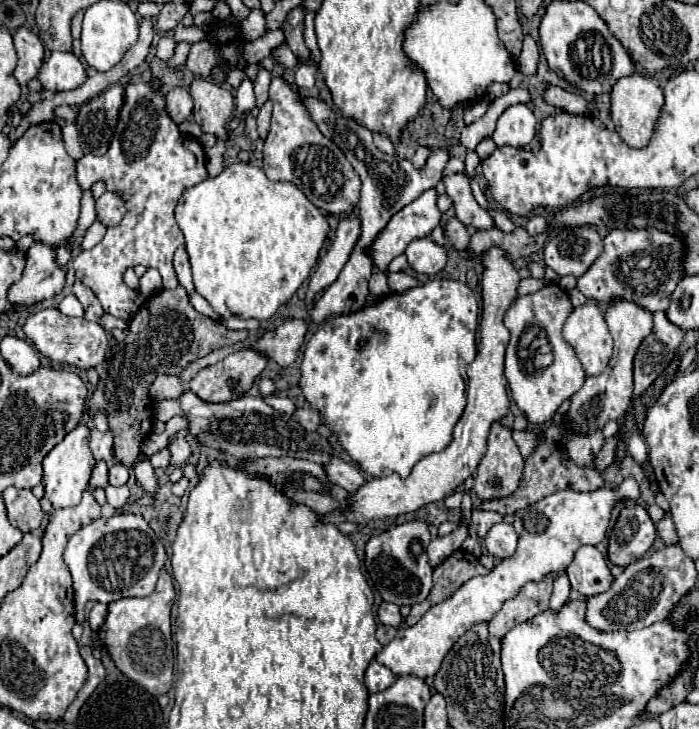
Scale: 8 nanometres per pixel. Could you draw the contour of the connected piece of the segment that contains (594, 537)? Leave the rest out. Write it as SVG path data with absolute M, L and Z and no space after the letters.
M627 478L619 488L597 488L595 492L573 492L561 490L553 496L547 496L527 508L521 508L513 514L515 532L519 544L513 556L501 560L489 574L475 576L463 582L455 594L451 594L441 604L431 606L415 626L401 626L397 636L375 656L375 660L387 666L395 676L413 674L419 678L431 678L439 670L443 656L451 650L455 640L459 640L473 624L489 622L505 600L515 598L523 584L539 582L549 574L563 572L579 546L593 544L597 546L607 532L609 512L617 500L639 498L639 486L633 478Z

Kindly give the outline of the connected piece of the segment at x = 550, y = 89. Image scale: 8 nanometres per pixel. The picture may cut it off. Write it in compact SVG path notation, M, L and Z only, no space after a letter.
M543 84L543 100L563 112L569 114L587 114L587 102L573 92L567 92L563 88L555 88L551 84Z

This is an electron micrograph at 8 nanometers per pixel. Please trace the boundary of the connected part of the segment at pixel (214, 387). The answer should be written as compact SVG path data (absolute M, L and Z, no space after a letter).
M241 348L225 360L203 368L189 382L189 388L205 402L229 402L247 394L265 364L267 358L263 354Z

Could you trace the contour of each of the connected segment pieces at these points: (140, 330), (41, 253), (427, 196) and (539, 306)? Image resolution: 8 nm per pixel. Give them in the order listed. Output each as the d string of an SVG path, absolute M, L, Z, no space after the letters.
M177 286L173 290L163 288L161 292L153 294L129 322L127 338L111 350L111 354L99 368L99 384L91 396L91 412L103 412L109 418L109 428L115 436L115 452L117 452L115 458L125 466L133 466L141 458L141 442L143 442L143 438L147 438L151 434L151 428L153 428L153 406L151 406L151 398L149 398L149 386L153 384L157 372L177 376L189 362L209 354L215 348L239 344L247 336L249 336L247 330L229 330L223 322L199 314L189 304L187 292L183 286Z
M35 242L27 250L27 266L21 280L11 286L9 300L19 306L33 306L35 302L53 298L67 282L67 266L57 264L55 248Z
M431 188L431 190L423 192L419 198L415 198L411 204L407 204L403 210L399 210L397 214L391 216L391 220L387 222L387 226L377 234L377 238L373 240L373 244L367 248L367 254L369 254L371 260L373 260L373 266L377 266L379 270L387 272L389 262L391 262L395 256L403 254L405 248L407 248L413 240L419 240L419 238L429 236L429 232L431 232L431 230L439 224L439 220L441 220L441 212L437 210L435 202L437 202L437 192L435 192L435 188Z
M547 284L533 294L513 300L505 314L505 326L511 332L505 354L505 376L515 404L525 412L531 424L543 424L551 420L559 404L575 394L585 380L581 362L561 336L561 328L571 312L573 306L567 292L557 284Z

